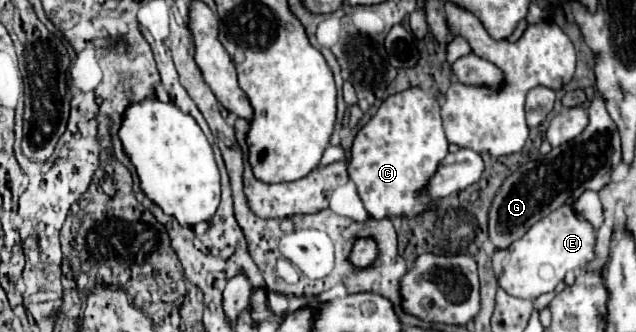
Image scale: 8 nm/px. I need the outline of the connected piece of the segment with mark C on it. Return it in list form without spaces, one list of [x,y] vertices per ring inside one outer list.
[[[407,88],[399,94],[389,96],[377,110],[377,114],[357,132],[353,146],[351,146],[351,156],[349,156],[349,178],[357,186],[357,194],[375,220],[387,218],[387,216],[415,216],[423,212],[425,208],[431,208],[429,202],[419,194],[421,186],[425,186],[431,176],[435,174],[439,162],[447,156],[447,138],[443,132],[443,122],[439,114],[439,102],[435,96],[423,92],[421,88]]]

